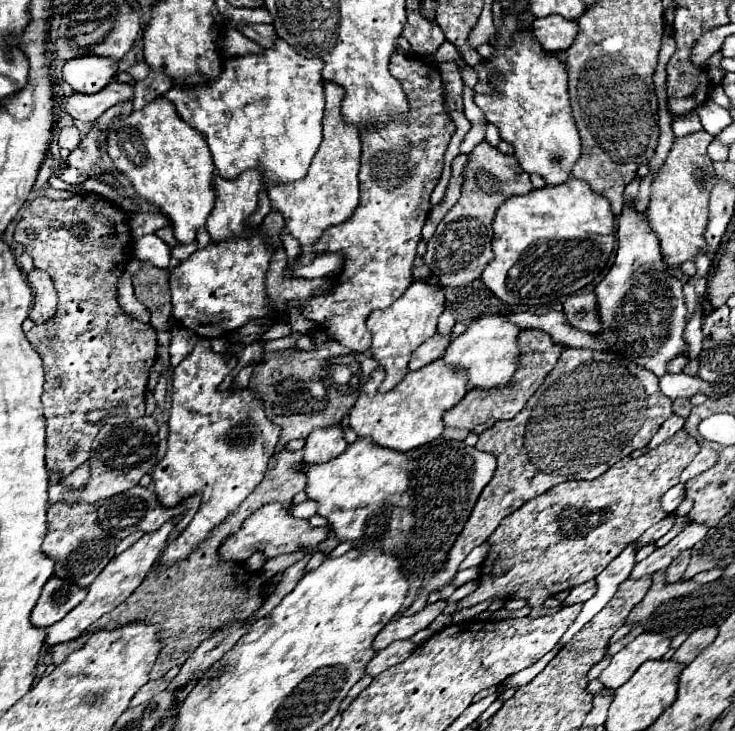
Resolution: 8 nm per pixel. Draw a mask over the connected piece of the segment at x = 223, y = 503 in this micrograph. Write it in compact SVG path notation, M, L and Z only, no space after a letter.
M201 337L193 351L173 369L167 453L151 469L153 489L161 507L177 507L193 495L201 495L201 505L185 531L163 549L159 563L153 567L155 571L181 563L199 541L205 541L211 531L245 501L263 481L267 463L277 445L279 427L265 417L255 393L247 389L235 395L217 391L231 367L233 363L217 355L211 349L211 341Z

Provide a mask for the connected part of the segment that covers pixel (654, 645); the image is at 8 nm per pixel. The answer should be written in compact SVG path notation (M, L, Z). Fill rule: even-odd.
M641 633L627 647L611 657L609 667L599 675L599 681L615 691L639 669L647 659L661 659L669 649L669 639L655 633Z

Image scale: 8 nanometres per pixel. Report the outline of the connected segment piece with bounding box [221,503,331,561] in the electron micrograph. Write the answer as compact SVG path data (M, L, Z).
M269 503L269 505L263 505L261 509L257 509L243 523L243 527L235 535L231 535L229 541L225 541L225 545L221 549L221 557L231 559L231 561L245 561L251 553L263 551L265 559L269 561L269 559L275 559L285 553L317 547L321 541L325 541L329 537L329 533L331 531L327 527L311 527L305 519L295 519L291 513L287 513L283 507L279 507L279 503Z

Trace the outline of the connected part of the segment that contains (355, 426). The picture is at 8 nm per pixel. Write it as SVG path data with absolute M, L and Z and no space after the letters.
M441 359L415 373L407 373L395 391L379 393L384 378L385 371L379 365L369 381L361 387L361 395L349 413L349 427L357 433L359 439L367 437L379 447L403 453L435 441L445 429L443 413L459 405L459 401L469 391L467 377L463 377L459 369L447 369Z

